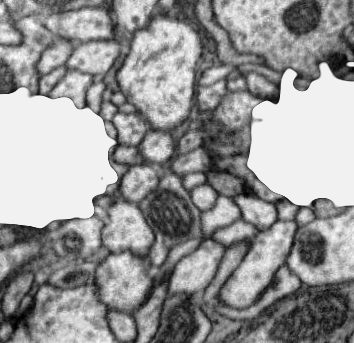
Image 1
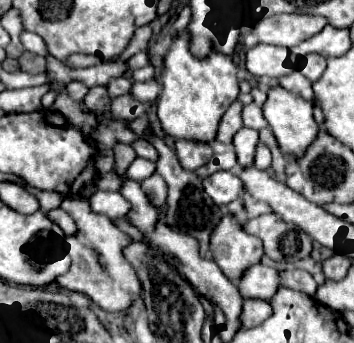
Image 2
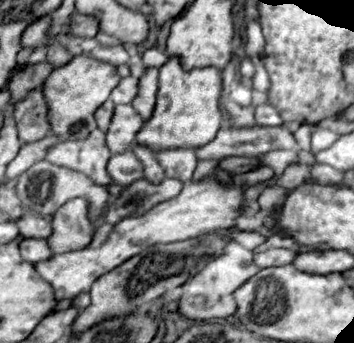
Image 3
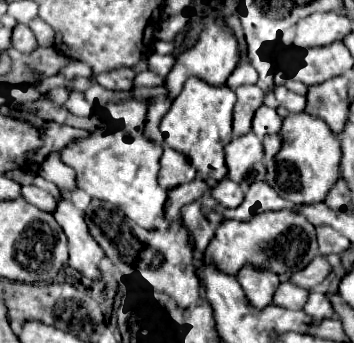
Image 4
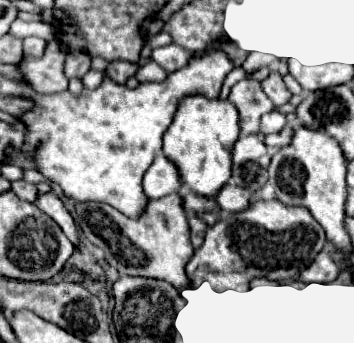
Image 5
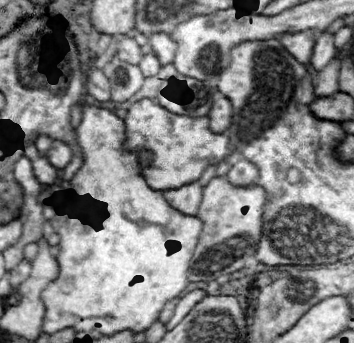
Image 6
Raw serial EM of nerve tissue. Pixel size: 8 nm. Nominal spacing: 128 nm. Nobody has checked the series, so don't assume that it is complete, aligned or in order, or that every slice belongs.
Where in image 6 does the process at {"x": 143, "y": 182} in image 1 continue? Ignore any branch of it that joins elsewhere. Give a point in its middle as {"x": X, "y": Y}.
{"x": 220, "y": 118}

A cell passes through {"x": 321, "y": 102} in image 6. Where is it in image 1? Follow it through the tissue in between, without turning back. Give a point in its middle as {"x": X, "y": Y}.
{"x": 126, "y": 230}

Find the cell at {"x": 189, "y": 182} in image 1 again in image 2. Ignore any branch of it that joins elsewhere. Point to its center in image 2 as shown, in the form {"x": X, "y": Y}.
{"x": 140, "y": 169}

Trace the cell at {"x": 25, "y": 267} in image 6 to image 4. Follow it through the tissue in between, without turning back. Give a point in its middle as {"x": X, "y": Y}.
{"x": 25, "y": 41}

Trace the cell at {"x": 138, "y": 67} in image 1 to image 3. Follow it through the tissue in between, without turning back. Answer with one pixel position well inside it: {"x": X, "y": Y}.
{"x": 186, "y": 114}

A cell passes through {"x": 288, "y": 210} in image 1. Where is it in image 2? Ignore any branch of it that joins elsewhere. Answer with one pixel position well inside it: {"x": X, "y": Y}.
{"x": 99, "y": 269}

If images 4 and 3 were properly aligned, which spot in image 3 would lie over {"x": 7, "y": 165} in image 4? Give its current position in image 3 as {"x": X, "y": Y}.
{"x": 332, "y": 239}

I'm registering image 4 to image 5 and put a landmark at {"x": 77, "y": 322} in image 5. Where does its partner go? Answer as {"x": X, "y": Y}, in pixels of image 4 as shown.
{"x": 77, "y": 322}

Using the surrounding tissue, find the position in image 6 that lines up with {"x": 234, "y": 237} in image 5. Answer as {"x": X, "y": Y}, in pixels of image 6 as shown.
{"x": 253, "y": 129}

